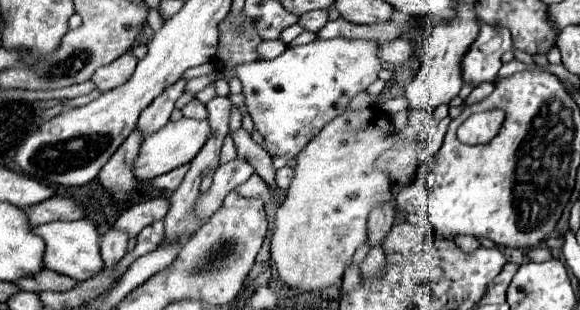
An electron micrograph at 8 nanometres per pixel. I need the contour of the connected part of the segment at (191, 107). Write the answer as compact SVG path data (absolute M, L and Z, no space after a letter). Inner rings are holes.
M193 98L181 112L183 112L183 116L187 116L187 118L199 118L199 120L207 116L205 104L201 104L197 98Z

